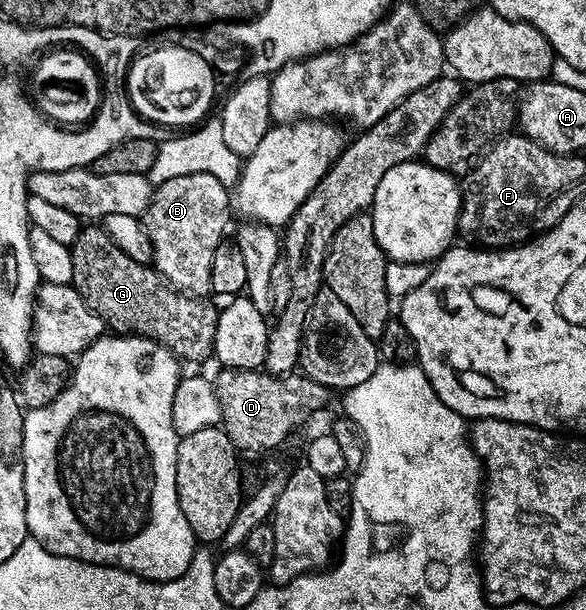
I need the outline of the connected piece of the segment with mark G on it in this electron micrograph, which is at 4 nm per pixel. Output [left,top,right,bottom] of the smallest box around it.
[71,224,219,362]

